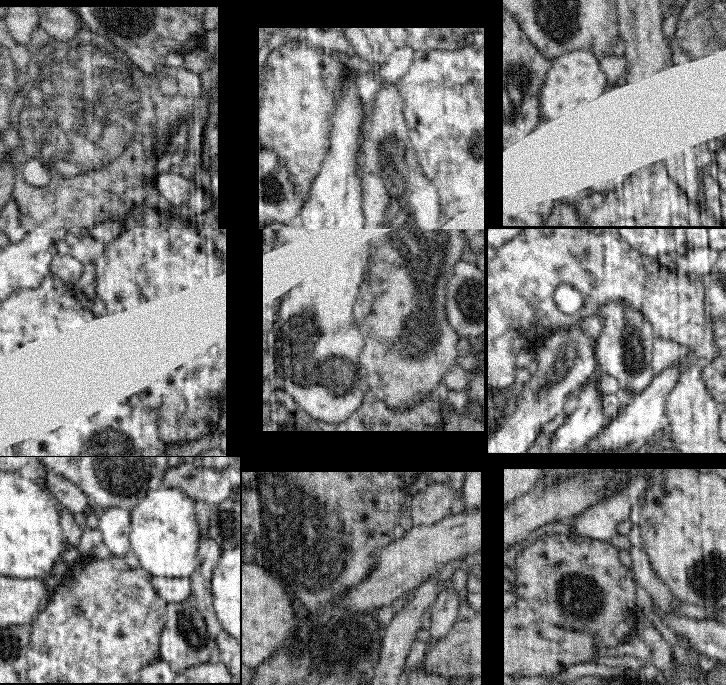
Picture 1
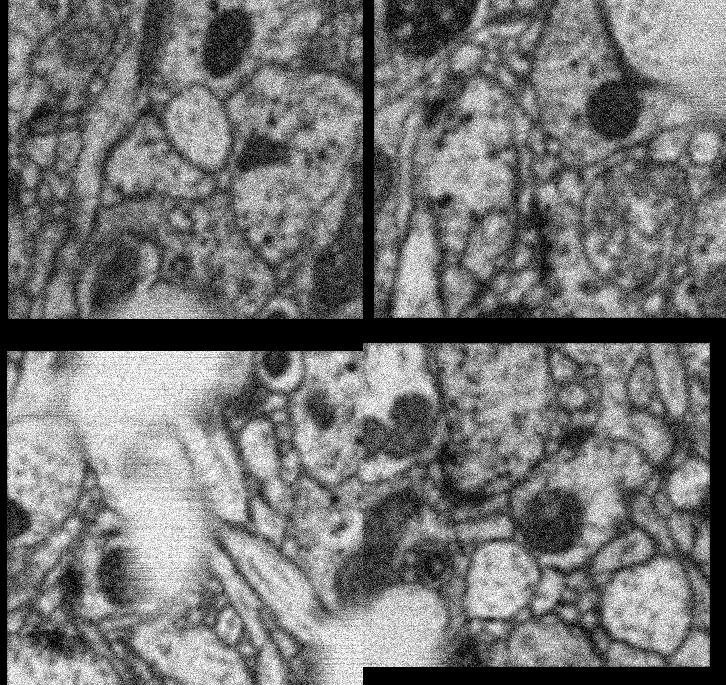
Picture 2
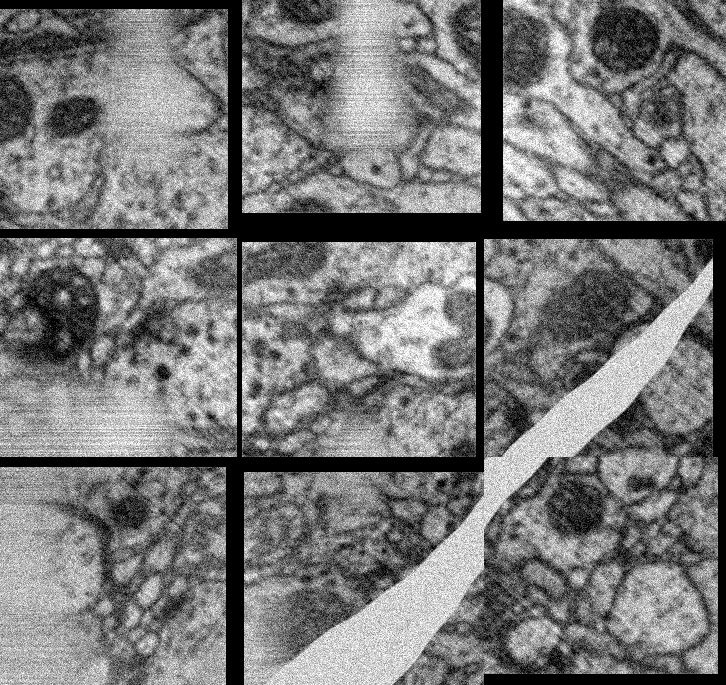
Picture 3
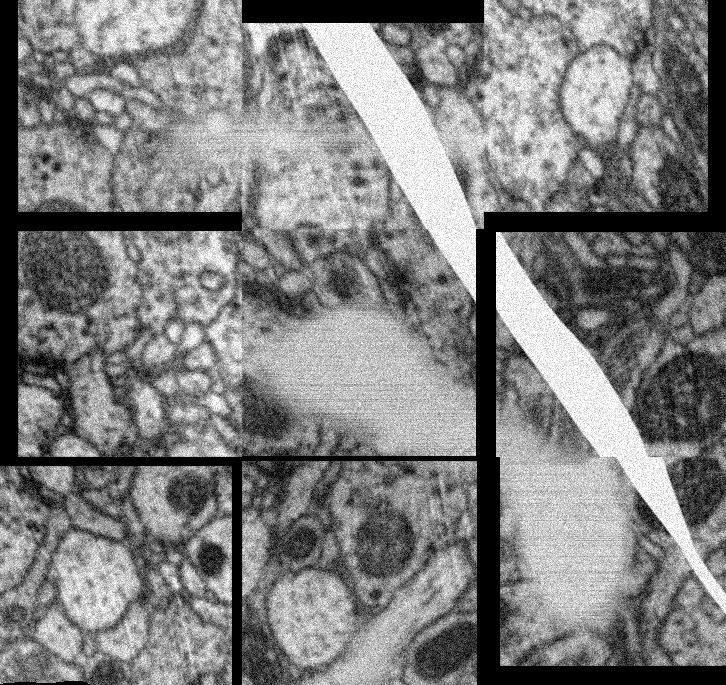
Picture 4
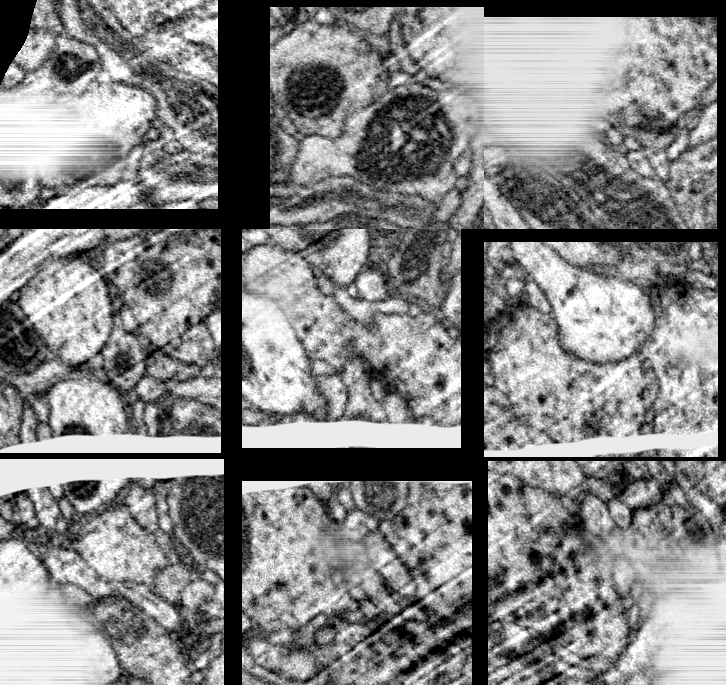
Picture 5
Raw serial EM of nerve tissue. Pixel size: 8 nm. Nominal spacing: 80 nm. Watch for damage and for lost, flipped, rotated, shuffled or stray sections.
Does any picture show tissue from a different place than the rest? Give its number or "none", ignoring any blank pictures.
none

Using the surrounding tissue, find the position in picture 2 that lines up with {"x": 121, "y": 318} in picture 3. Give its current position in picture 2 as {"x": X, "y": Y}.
{"x": 420, "y": 82}

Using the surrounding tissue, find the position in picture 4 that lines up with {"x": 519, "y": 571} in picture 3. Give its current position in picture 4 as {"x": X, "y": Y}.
{"x": 145, "y": 436}

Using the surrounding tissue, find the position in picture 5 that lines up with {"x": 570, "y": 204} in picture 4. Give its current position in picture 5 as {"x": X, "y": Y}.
{"x": 494, "y": 295}

